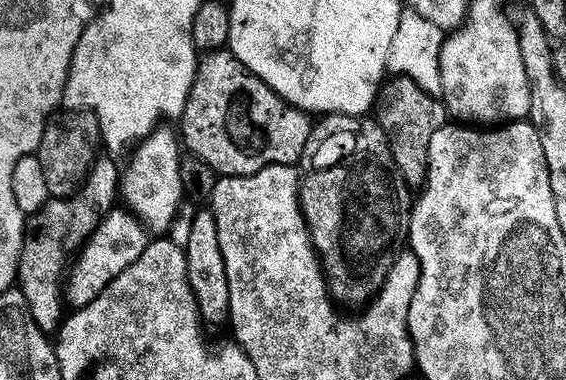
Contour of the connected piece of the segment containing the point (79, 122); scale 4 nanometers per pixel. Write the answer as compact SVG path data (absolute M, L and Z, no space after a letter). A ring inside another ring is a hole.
M68 108L63 112L65 114L57 113L48 121L35 152L37 160L42 164L46 188L53 198L70 197L86 181L98 157L96 149L102 141L100 122L92 111Z

